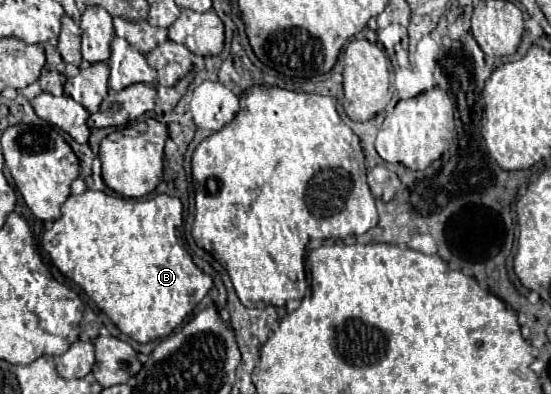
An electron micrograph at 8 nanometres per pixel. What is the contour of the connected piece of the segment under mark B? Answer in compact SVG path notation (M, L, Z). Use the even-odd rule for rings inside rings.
M86 190L80 196L68 196L62 204L62 216L43 233L41 247L48 252L54 266L66 278L74 280L122 334L146 344L168 336L212 288L212 278L192 262L192 256L182 246L182 211L182 202L168 194L150 200L134 200Z

